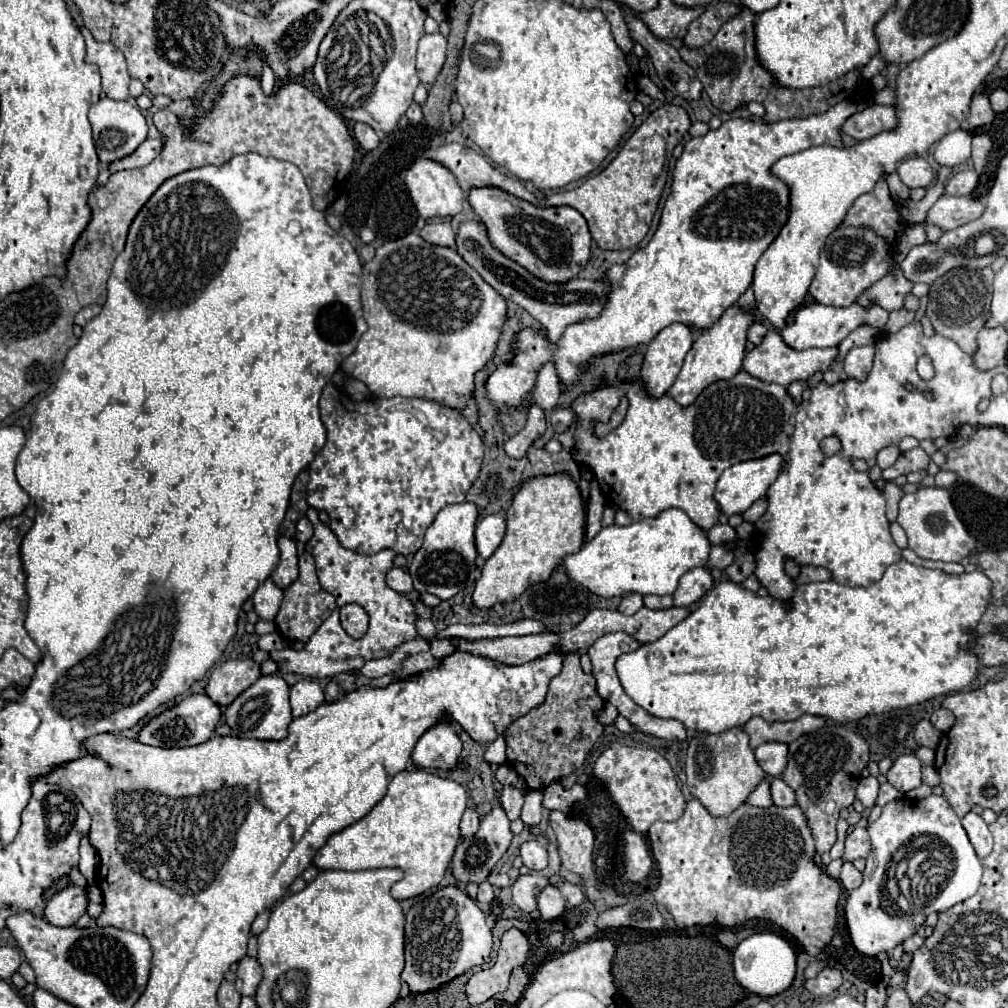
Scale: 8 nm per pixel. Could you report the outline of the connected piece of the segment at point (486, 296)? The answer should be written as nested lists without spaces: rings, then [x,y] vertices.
[[[418,234],[382,244],[374,260],[364,264],[362,280],[362,306],[368,332],[360,338],[354,354],[342,362],[342,370],[362,380],[376,398],[424,398],[452,410],[464,410],[474,396],[474,376],[496,354],[508,318],[506,300],[456,250],[428,244]]]

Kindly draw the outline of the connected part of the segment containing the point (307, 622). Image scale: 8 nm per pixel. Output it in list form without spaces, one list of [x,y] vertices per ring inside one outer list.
[[[304,552],[300,556],[300,578],[296,578],[288,588],[284,588],[284,600],[280,604],[280,610],[274,618],[276,628],[280,632],[280,636],[288,642],[300,640],[300,642],[308,642],[310,636],[322,626],[322,622],[332,614],[332,610],[336,608],[334,596],[330,592],[326,592],[316,576],[316,566],[314,566],[314,558],[312,554]]]

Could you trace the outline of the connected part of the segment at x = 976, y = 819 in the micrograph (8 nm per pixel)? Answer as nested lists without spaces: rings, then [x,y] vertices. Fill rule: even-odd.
[[[968,812],[964,818],[962,818],[962,826],[976,850],[976,854],[980,858],[986,858],[990,852],[992,852],[992,834],[986,826],[986,822],[982,820],[982,816],[974,814],[974,812]]]

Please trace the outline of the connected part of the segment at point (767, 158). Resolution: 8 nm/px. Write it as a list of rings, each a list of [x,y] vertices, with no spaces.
[[[844,100],[832,106],[828,112],[814,114],[808,118],[778,120],[772,124],[752,122],[744,118],[728,120],[718,130],[710,130],[706,136],[688,140],[682,156],[676,160],[672,192],[664,202],[656,234],[642,250],[634,252],[634,256],[626,264],[612,266],[610,272],[604,276],[606,282],[610,282],[612,286],[612,294],[608,296],[606,308],[602,310],[600,318],[568,326],[564,336],[556,344],[550,344],[542,334],[536,334],[530,328],[522,330],[518,334],[520,340],[514,362],[496,368],[496,372],[486,382],[486,390],[492,402],[498,408],[526,404],[536,382],[536,374],[540,366],[548,360],[556,362],[560,382],[572,386],[576,382],[578,366],[584,364],[590,356],[648,344],[662,328],[674,322],[682,322],[696,328],[710,328],[750,288],[752,272],[758,258],[774,242],[780,228],[788,220],[790,188],[778,176],[772,174],[772,164],[782,156],[790,156],[812,146],[830,144],[836,148],[844,148],[840,128],[844,120],[848,120],[848,116],[852,116],[854,112],[856,104]]]

